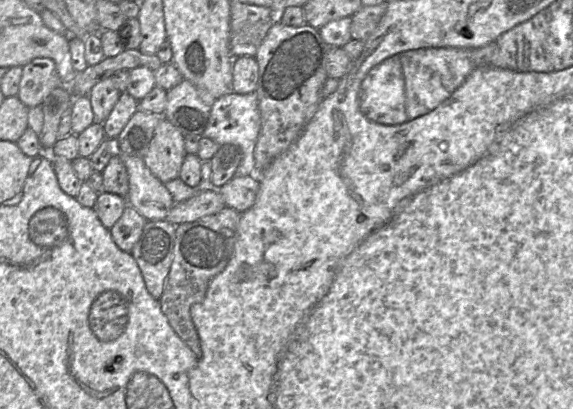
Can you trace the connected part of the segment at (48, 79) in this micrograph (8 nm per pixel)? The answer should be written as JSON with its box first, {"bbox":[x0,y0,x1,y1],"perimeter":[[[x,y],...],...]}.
{"bbox":[17,58,61,106],"perimeter":[[[35,58],[22,67],[17,97],[27,106],[40,106],[61,85],[55,62],[51,58]]]}

